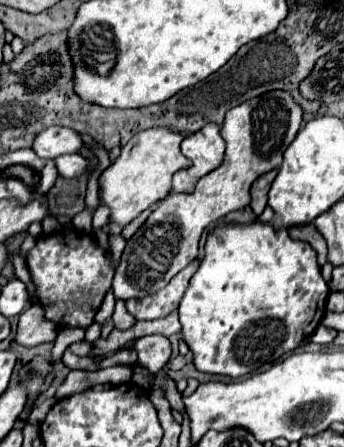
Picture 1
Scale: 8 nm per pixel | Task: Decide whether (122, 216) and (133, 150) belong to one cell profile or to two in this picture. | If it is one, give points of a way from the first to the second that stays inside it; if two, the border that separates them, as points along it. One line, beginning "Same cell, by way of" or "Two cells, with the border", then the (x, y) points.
Same cell, by way of (118, 183)

